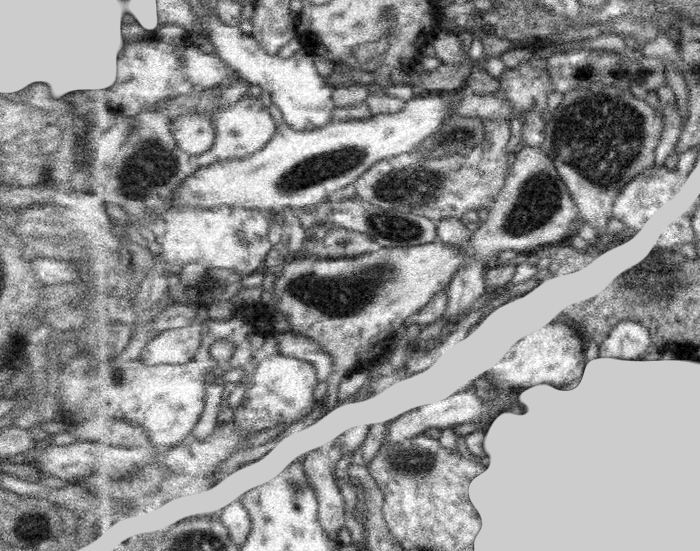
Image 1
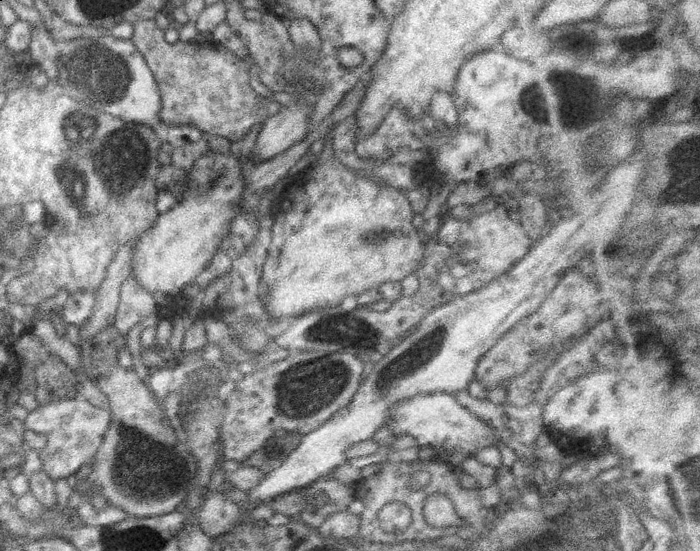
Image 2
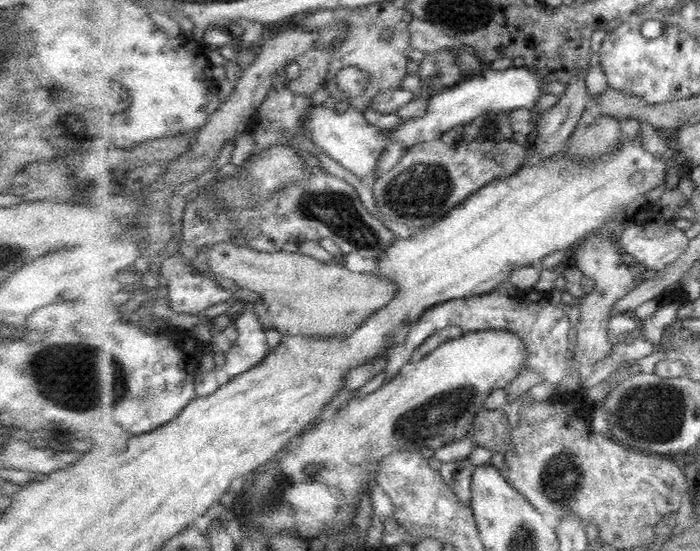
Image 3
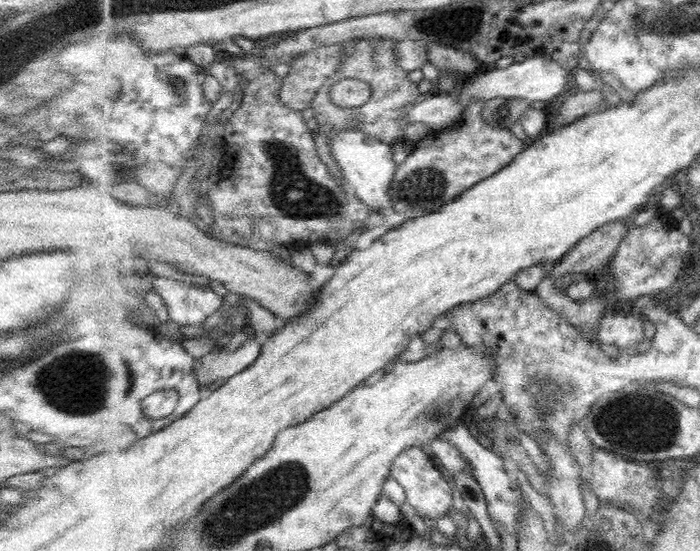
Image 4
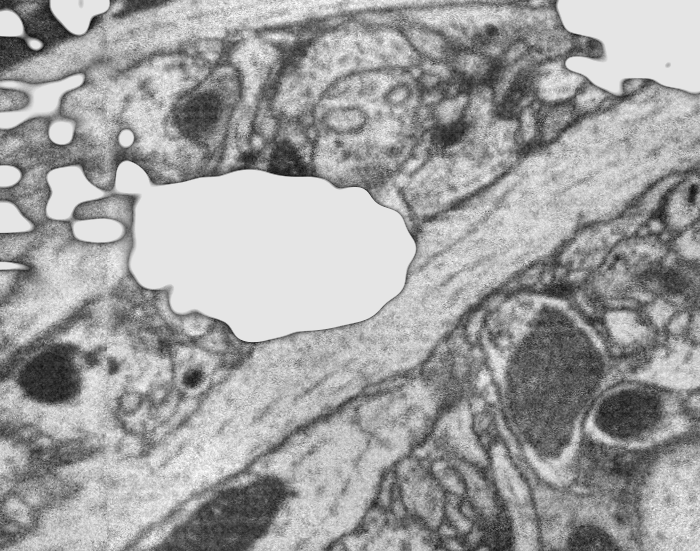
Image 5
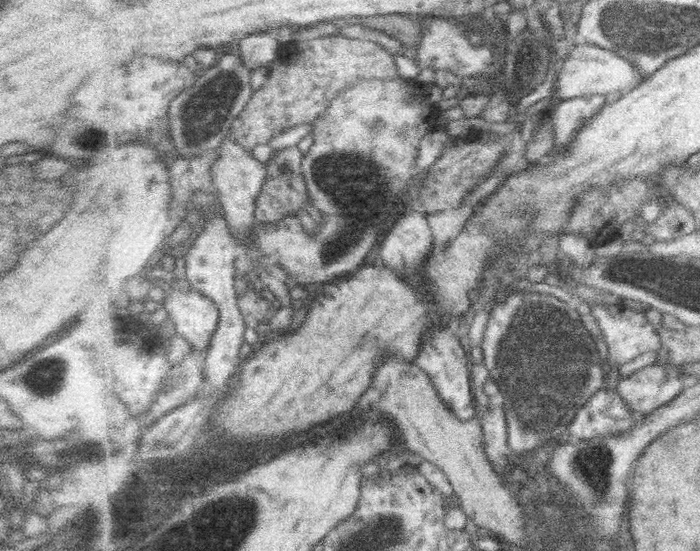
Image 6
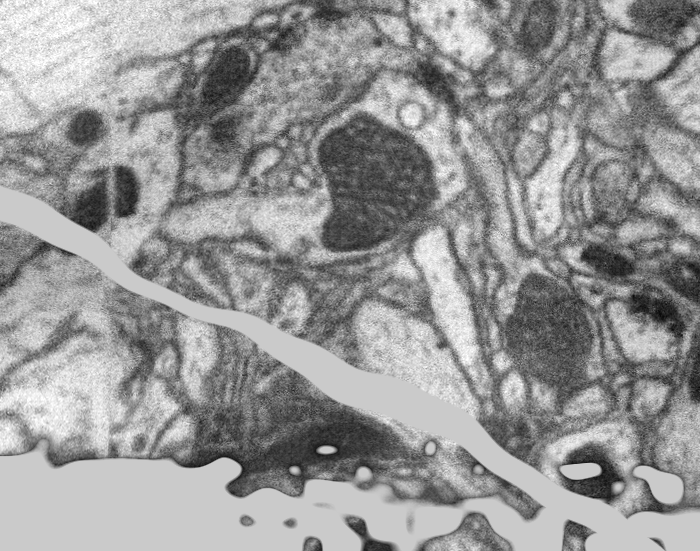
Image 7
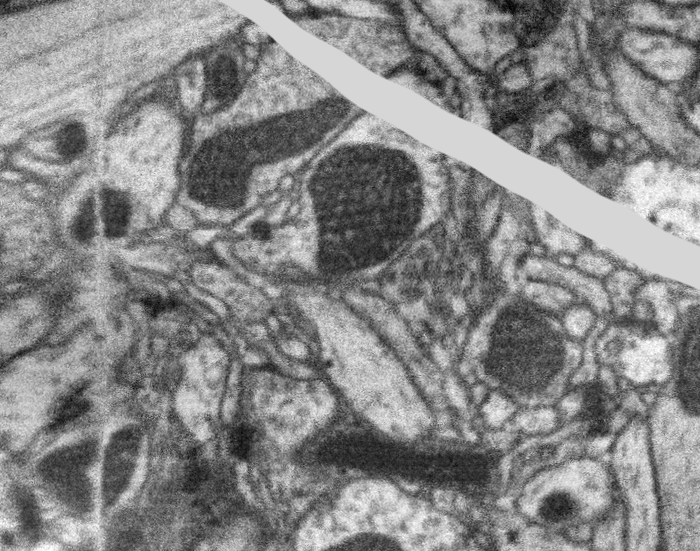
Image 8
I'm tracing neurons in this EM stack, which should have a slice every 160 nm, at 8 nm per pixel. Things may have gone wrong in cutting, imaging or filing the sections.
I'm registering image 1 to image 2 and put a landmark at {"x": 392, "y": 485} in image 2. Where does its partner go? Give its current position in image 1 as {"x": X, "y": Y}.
{"x": 376, "y": 60}

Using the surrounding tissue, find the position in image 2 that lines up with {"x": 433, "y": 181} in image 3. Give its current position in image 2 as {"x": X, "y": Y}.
{"x": 300, "y": 400}

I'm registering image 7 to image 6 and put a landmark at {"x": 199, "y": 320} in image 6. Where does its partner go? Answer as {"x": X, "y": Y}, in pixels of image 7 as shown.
{"x": 191, "y": 328}

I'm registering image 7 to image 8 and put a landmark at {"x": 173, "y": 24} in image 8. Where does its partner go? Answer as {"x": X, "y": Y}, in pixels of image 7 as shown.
{"x": 185, "y": 5}

